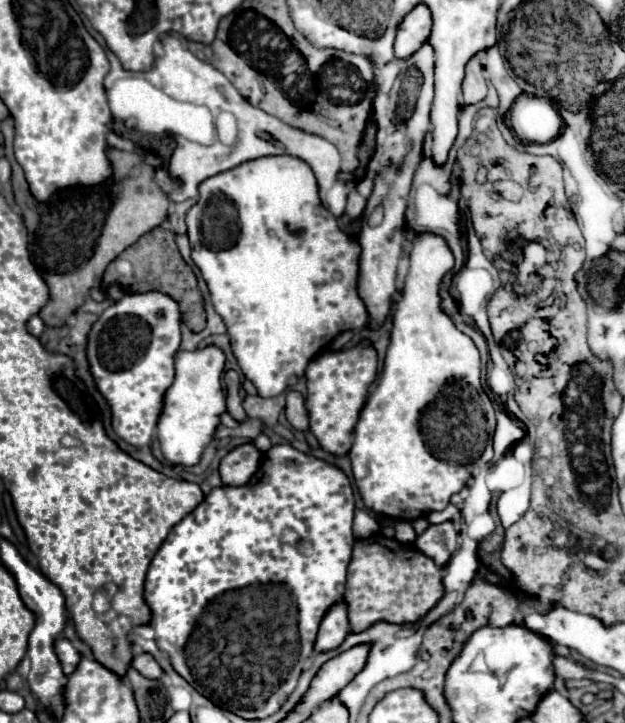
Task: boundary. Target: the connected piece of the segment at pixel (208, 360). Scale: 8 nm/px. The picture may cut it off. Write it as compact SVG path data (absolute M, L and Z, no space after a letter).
M207 345L203 349L195 351L179 351L175 357L175 381L173 385L165 391L163 399L163 411L159 417L157 425L157 435L161 443L161 451L167 461L173 465L195 465L205 449L205 445L213 439L215 429L219 425L219 417L225 413L225 393L221 387L221 375L225 373L225 353L215 347Z

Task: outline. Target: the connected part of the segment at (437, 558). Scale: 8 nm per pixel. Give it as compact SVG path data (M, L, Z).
M445 521L439 525L429 525L427 531L415 539L415 547L423 555L431 557L435 561L435 565L443 567L449 561L449 557L453 555L453 551L457 549L457 531L451 521Z

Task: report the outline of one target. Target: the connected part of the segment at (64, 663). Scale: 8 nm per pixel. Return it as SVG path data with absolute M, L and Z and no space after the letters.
M57 639L55 641L55 653L59 657L59 663L61 663L61 669L63 673L73 673L77 663L79 663L79 651L71 645L71 641L67 639Z

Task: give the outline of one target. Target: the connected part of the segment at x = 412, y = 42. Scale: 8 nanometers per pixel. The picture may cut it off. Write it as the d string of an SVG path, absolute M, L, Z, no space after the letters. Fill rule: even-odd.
M419 3L417 7L413 7L413 11L407 13L407 17L401 21L397 29L395 57L409 59L427 43L429 33L431 33L431 13L423 3Z

